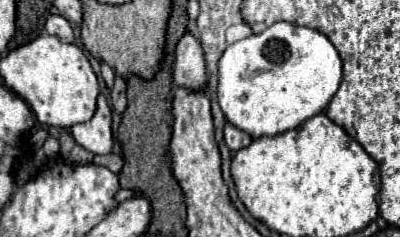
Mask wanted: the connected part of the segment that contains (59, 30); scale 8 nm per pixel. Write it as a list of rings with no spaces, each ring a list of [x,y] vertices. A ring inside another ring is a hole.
[[[49,16],[45,22],[45,32],[57,36],[61,42],[73,42],[71,24],[63,16]]]

